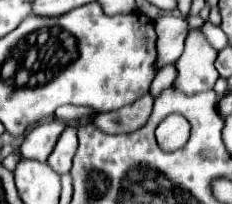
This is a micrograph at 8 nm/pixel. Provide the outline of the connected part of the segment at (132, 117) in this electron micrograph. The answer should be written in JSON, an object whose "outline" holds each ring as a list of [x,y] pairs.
{"outline":[[[146,93],[138,101],[118,111],[100,113],[98,117],[94,117],[94,125],[104,133],[132,133],[148,121],[150,113],[152,113],[152,97],[150,93]]]}

